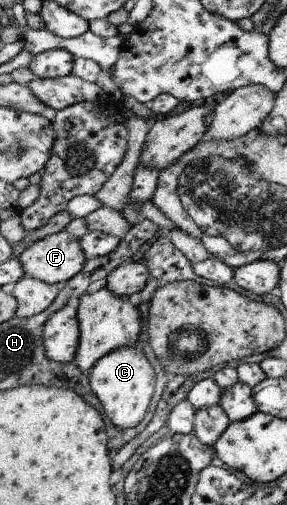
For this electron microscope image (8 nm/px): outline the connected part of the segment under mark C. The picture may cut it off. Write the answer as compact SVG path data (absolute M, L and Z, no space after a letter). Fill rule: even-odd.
M133 346L125 347L111 351L95 361L89 370L87 385L95 395L103 411L103 417L109 419L108 422L113 423L115 429L127 429L127 427L135 427L143 419L150 405L154 391L154 372L140 352L135 352Z

